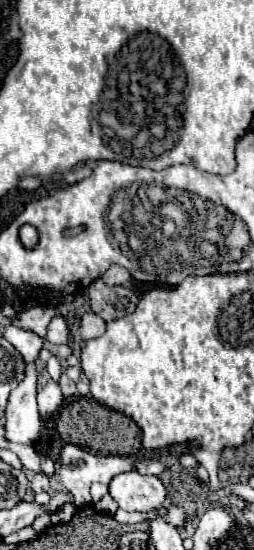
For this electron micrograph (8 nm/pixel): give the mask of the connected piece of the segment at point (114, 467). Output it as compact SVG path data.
M64 445L60 459L56 463L56 475L64 491L68 491L76 507L86 507L92 503L90 485L94 481L110 483L118 473L130 471L130 459L120 455L94 455L76 445Z

